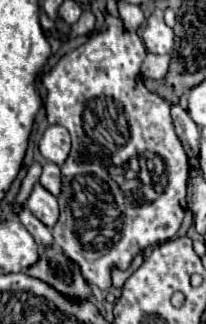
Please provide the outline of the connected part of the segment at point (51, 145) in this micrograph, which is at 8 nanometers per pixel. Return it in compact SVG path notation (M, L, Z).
M49 125L39 141L39 151L47 161L57 163L59 167L65 163L71 149L69 131L61 125Z

